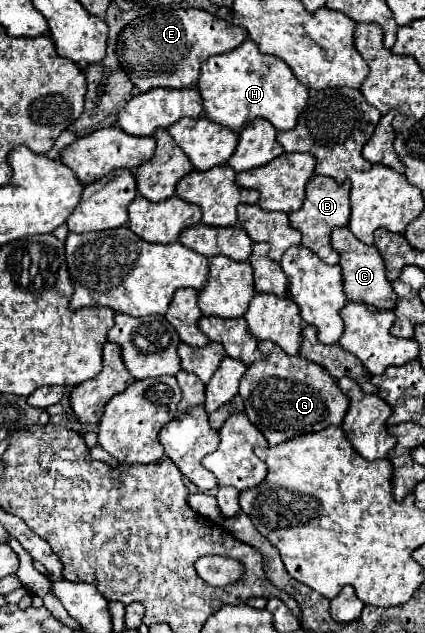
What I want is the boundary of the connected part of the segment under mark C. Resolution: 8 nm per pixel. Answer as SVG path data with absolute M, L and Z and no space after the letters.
M348 227L334 229L332 231L332 247L340 253L340 267L344 277L344 293L350 301L374 305L378 309L394 309L398 297L394 295L394 289L386 277L386 265L376 245L364 245L354 237L354 233Z

